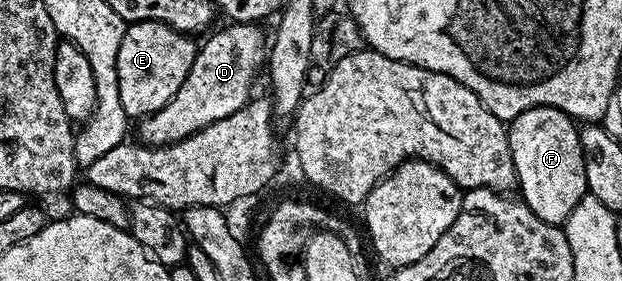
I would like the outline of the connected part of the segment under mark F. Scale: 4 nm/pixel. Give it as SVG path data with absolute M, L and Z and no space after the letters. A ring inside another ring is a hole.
M537 106L519 110L508 122L510 151L518 177L517 189L522 190L521 201L526 203L540 220L562 226L566 218L580 204L588 192L586 158L582 154L582 136L575 119L551 106Z

